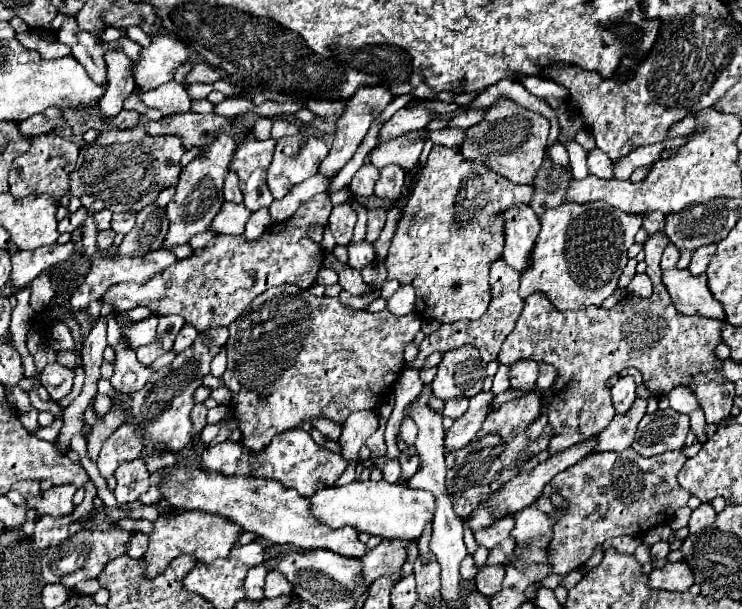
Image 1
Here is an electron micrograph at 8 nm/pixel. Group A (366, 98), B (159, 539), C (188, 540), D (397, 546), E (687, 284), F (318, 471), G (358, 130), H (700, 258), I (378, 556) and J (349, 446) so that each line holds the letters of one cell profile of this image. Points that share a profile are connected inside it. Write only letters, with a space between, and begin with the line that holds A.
A G
B C
D I
E
F
H
J

